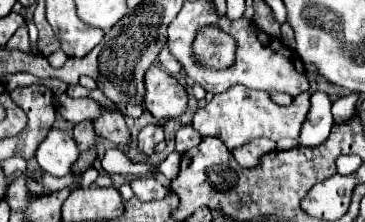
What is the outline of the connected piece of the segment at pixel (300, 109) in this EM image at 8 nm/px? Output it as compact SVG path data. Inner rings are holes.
M234 85L226 93L220 93L218 97L214 97L202 111L198 109L194 113L192 127L202 137L206 137L206 135L218 137L228 149L236 149L254 137L268 137L274 141L278 141L278 137L296 139L300 133L302 121L308 113L308 107L310 107L310 93L302 93L302 95L294 97L294 101L284 107L284 105L274 103L268 93L252 91L244 85Z

